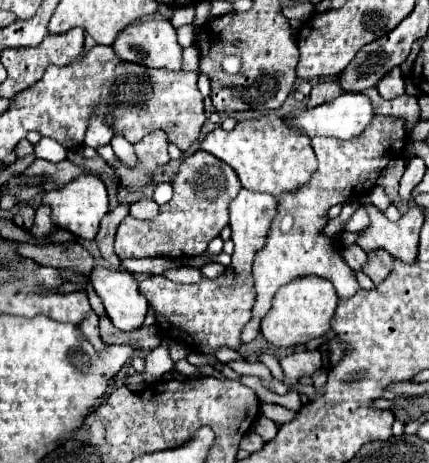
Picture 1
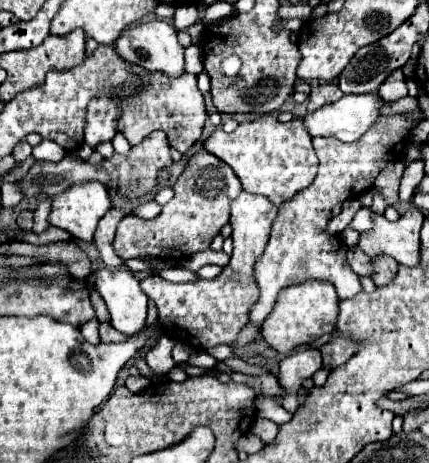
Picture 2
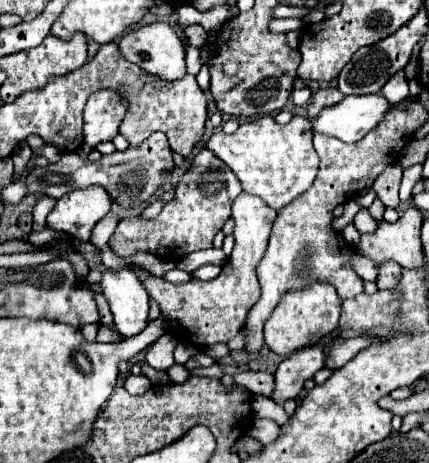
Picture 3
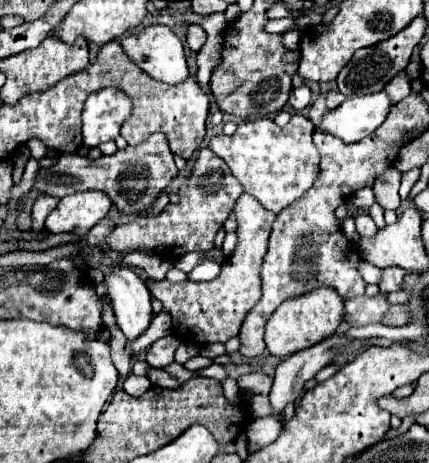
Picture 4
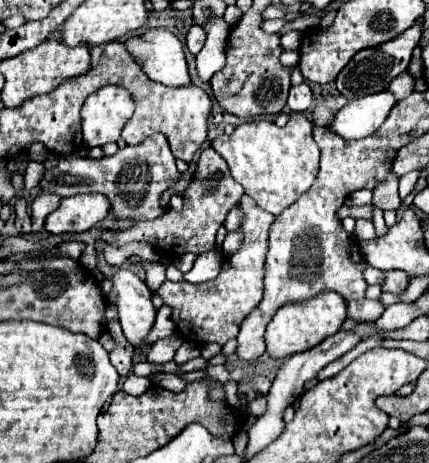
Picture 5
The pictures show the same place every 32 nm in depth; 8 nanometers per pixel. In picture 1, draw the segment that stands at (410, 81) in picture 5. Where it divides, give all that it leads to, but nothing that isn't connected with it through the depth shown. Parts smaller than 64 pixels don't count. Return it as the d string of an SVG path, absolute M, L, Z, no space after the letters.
M394 68L388 76L384 76L384 78L380 80L380 84L378 84L378 94L380 94L384 100L394 100L394 98L406 94L400 68Z

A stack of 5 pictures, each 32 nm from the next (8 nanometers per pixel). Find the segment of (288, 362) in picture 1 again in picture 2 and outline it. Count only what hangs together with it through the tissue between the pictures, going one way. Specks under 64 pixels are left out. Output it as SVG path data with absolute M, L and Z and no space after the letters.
M306 348L306 350L296 350L294 354L286 356L280 362L280 386L282 394L296 394L302 388L302 382L306 378L312 378L314 372L322 368L322 354L318 348Z

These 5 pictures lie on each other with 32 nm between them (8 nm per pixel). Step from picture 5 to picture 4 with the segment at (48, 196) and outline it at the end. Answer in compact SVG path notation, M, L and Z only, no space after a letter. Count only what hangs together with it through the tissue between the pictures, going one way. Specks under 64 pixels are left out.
M42 194L34 206L32 206L32 230L42 230L44 228L44 220L46 216L56 208L56 204L60 202L60 198L56 196L48 196L48 194Z

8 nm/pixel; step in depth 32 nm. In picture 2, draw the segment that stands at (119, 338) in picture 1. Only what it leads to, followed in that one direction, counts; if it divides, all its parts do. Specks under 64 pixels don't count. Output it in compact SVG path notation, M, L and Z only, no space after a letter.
M102 322L100 324L100 342L126 342L128 336L120 334L112 324Z

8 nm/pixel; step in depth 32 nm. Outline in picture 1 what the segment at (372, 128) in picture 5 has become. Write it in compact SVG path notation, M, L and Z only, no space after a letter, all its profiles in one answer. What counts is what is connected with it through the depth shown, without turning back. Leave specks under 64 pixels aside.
M344 92L336 100L326 102L322 106L316 106L312 110L306 108L306 110L300 110L300 112L290 112L290 120L286 120L286 122L296 124L308 138L334 136L334 138L340 138L340 140L352 140L352 138L360 136L360 132L364 132L364 128L372 122L374 116L376 116L376 112L374 112L372 100L368 96Z

